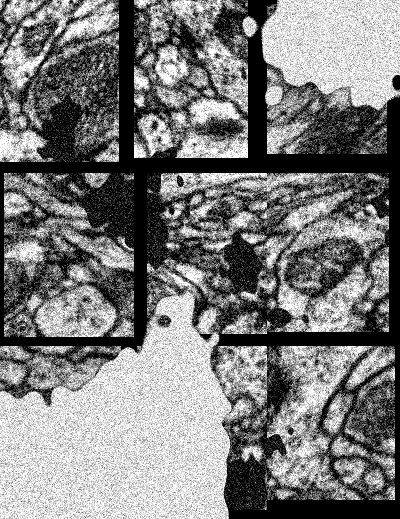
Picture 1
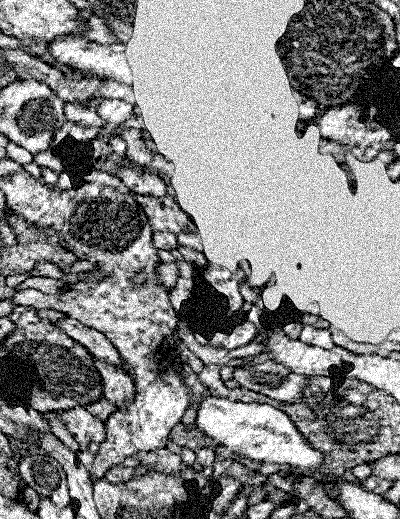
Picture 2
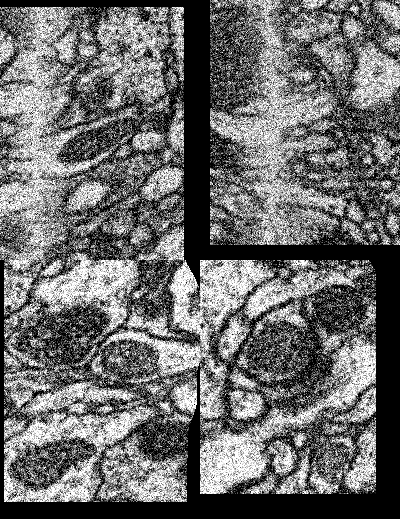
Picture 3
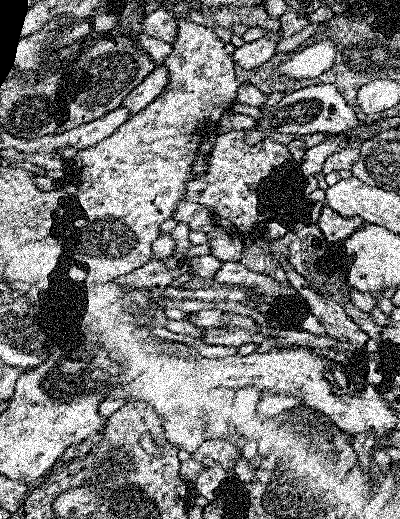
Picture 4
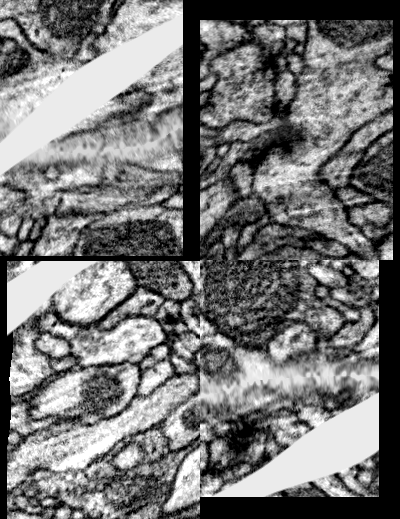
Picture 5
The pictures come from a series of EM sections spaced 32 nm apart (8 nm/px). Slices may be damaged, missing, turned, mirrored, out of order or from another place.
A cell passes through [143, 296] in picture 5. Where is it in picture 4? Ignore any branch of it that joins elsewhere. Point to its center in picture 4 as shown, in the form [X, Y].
[333, 228]

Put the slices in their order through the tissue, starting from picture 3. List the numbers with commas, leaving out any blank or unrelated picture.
3, 4, 1, 5, 2

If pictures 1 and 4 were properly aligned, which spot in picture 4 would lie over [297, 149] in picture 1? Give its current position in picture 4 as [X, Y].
[123, 367]

